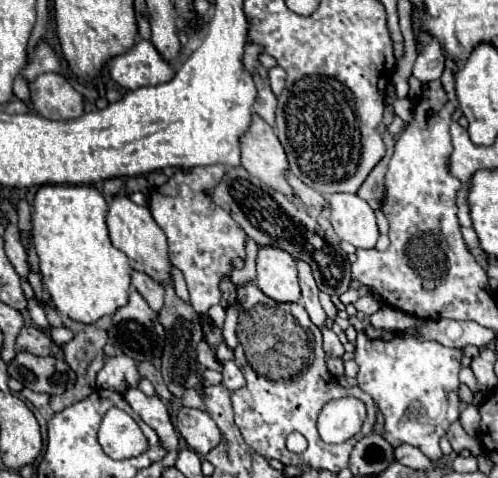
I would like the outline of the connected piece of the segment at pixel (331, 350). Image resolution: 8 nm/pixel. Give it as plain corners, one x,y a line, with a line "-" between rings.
322,327
322,335
324,335
324,351
330,357
342,357
344,355
344,347
340,343
340,339
336,337
336,333
330,327

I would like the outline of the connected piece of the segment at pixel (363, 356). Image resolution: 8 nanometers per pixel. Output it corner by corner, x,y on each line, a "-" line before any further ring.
364,325
358,331
356,339
356,363
360,365
358,371
358,387
366,391
382,411
384,423
384,437
392,447
400,447
404,443
418,447
430,461
438,461
442,457
440,451
440,437
446,435
448,427
458,419
462,411
462,403
458,399
458,373
462,367
462,349
446,349
438,341
422,341
416,333
402,333
402,331
388,331
388,329
374,329
372,325

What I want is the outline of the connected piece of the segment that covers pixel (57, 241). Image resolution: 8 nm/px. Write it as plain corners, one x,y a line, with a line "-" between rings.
42,185
34,195
32,207
34,247
40,257
42,281
54,307
88,325
128,303
132,267
108,237
108,205
102,193
84,185

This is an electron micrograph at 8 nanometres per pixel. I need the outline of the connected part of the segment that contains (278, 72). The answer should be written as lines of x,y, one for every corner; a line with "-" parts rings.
272,67
270,71
268,71
268,77
270,77
270,83
272,83
272,91
276,93
276,95
280,95
282,93
282,89
284,89
284,81
286,81
286,71
282,69
282,67

